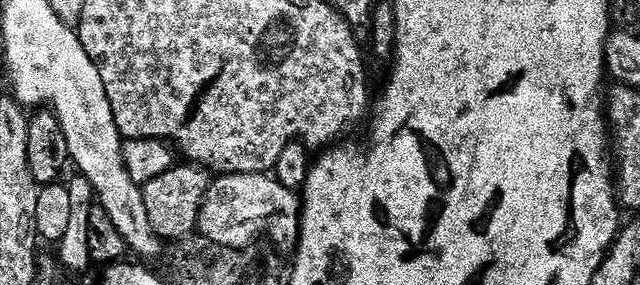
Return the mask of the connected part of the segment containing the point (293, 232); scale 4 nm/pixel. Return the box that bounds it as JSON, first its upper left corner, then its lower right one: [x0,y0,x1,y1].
[198,173,301,250]

